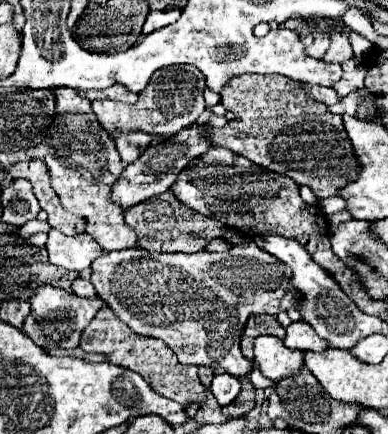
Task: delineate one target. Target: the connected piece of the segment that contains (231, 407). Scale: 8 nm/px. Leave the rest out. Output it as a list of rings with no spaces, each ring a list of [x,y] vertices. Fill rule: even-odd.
[[[242,378],[242,392],[240,392],[240,398],[236,398],[236,402],[230,402],[228,406],[222,406],[222,414],[226,418],[238,418],[238,416],[244,416],[248,414],[252,408],[254,408],[254,396],[256,396],[256,390],[252,386],[252,382],[248,378]]]

